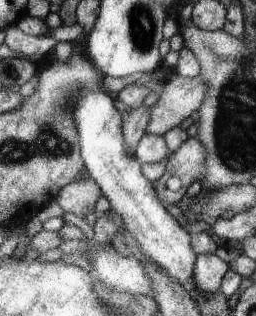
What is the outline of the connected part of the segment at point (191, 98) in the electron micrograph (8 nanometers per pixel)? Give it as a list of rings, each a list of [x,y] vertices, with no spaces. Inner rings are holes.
[[[174,71],[166,74],[164,88],[160,92],[158,102],[149,108],[149,122],[145,131],[146,135],[163,136],[169,130],[178,127],[183,120],[186,120],[194,111],[198,111],[207,92],[205,83],[201,76],[182,77]]]

